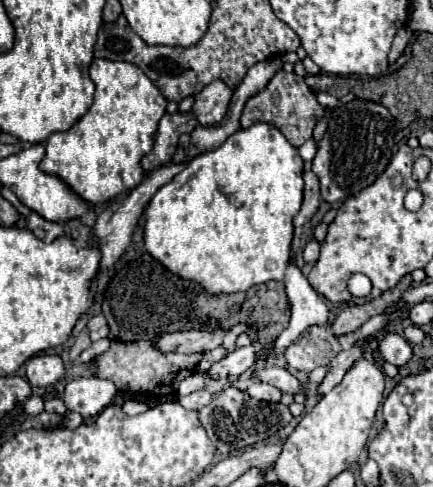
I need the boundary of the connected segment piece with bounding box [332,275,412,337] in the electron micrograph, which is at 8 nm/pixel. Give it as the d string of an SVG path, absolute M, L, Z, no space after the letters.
M406 275L404 279L400 279L400 283L398 283L394 289L388 289L388 291L386 291L384 295L380 295L378 299L372 299L372 301L368 301L368 303L364 303L364 305L350 305L350 307L342 309L342 311L336 315L334 323L332 323L334 335L336 335L336 337L342 337L342 335L346 335L346 333L356 331L356 329L362 327L370 317L382 313L388 305L392 305L396 299L400 299L402 293L404 293L406 289L410 289L410 285L412 285L412 275Z

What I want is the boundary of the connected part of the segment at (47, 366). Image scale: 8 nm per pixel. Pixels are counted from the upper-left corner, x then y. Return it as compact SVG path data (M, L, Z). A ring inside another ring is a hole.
M38 355L26 363L26 379L32 387L54 385L64 375L64 363L56 355Z

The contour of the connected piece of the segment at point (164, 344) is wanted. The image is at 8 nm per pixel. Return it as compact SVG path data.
M180 331L180 333L170 333L162 335L154 341L154 347L164 353L206 353L222 345L224 331L218 333L204 333L204 331Z

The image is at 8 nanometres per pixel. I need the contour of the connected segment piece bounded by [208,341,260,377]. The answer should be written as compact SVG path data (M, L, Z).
M254 341L250 347L242 347L232 351L228 357L224 357L222 361L214 363L208 371L210 377L226 377L226 375L240 375L246 369L250 369L258 359L256 355L260 355L260 341Z

